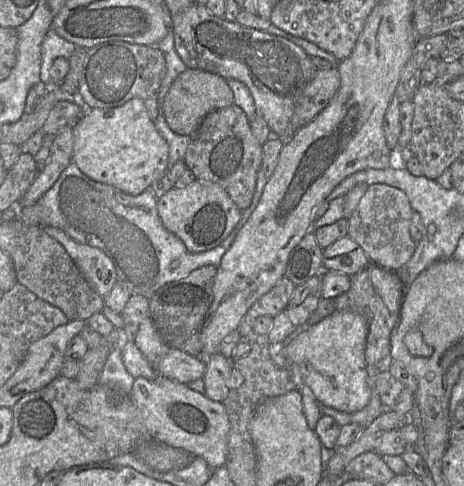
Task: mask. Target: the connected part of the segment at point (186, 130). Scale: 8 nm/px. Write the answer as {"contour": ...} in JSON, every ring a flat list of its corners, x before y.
{"contour":[[187,69,171,84,163,99,163,110,165,120,173,132,192,136,208,113,231,104,233,93,226,79,201,69]]}

